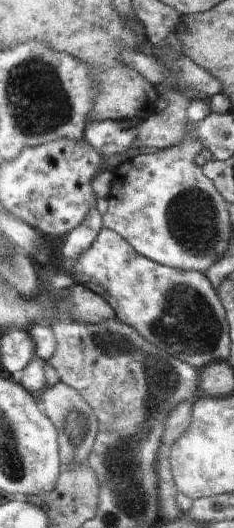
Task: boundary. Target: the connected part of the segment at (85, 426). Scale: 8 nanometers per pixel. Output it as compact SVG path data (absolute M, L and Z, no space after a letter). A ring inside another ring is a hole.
M59 380L54 385L48 385L41 396L43 407L45 407L45 415L53 422L58 433L58 456L64 470L71 462L88 463L86 461L87 454L91 451L96 435L98 434L98 419L95 412L89 404L83 399L83 396L70 385Z

